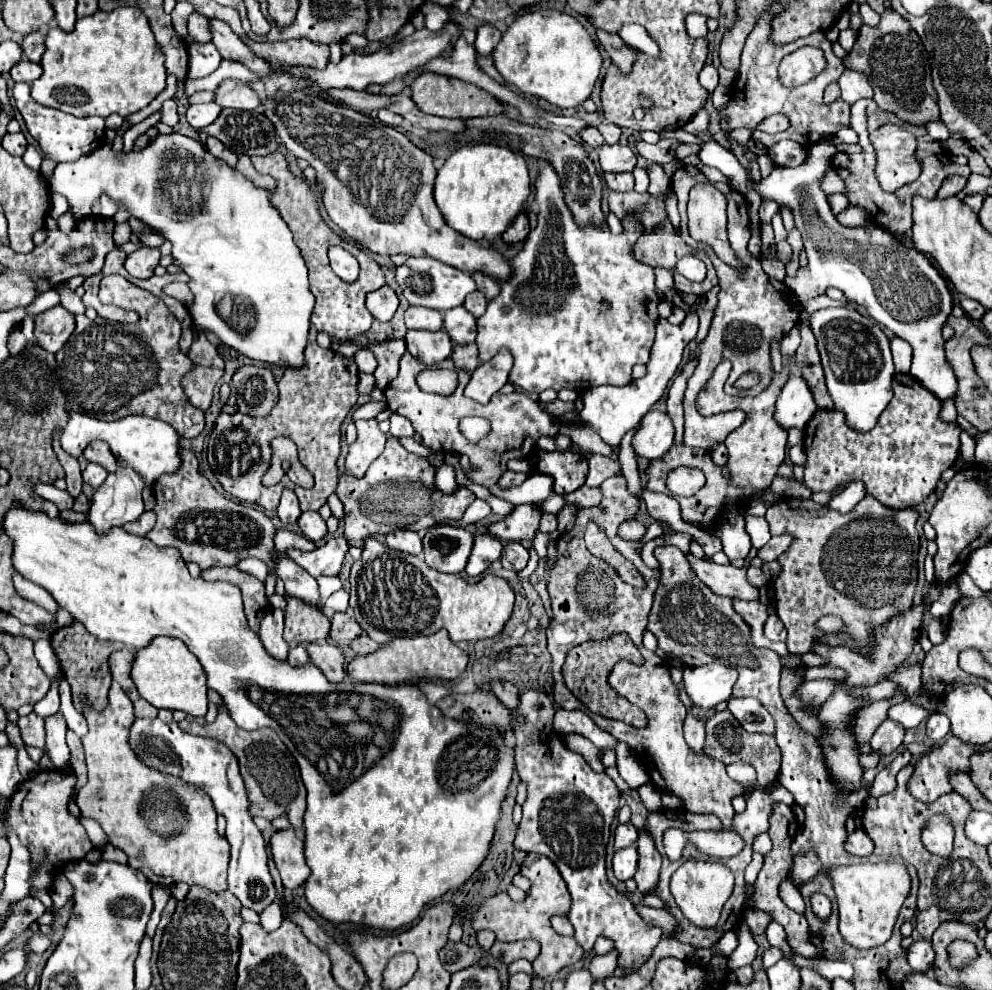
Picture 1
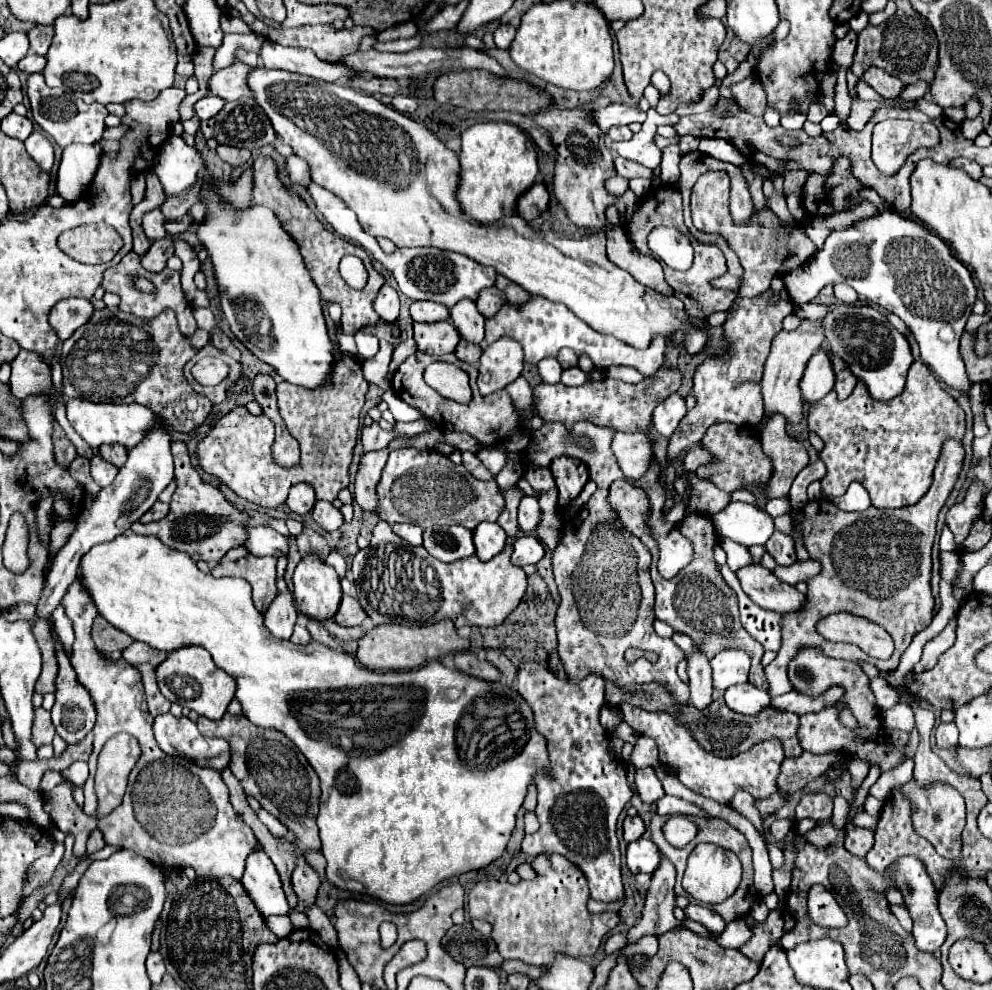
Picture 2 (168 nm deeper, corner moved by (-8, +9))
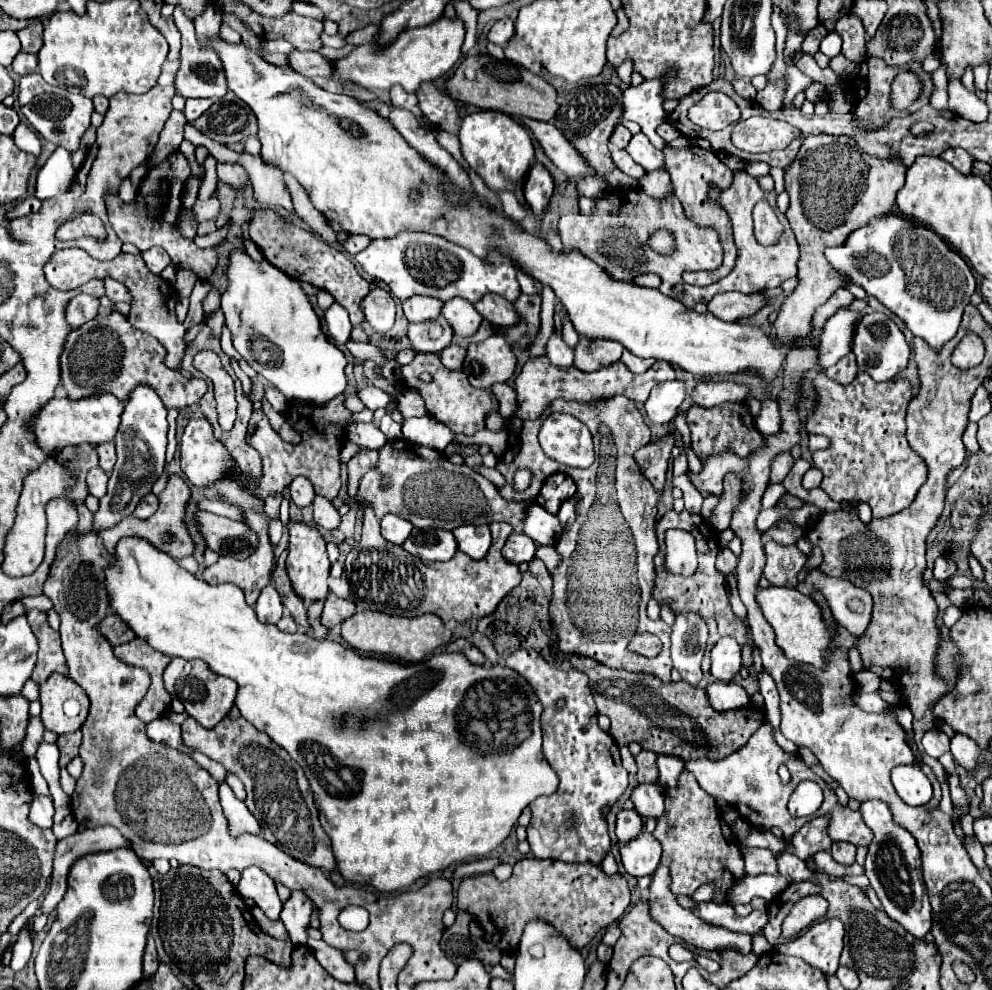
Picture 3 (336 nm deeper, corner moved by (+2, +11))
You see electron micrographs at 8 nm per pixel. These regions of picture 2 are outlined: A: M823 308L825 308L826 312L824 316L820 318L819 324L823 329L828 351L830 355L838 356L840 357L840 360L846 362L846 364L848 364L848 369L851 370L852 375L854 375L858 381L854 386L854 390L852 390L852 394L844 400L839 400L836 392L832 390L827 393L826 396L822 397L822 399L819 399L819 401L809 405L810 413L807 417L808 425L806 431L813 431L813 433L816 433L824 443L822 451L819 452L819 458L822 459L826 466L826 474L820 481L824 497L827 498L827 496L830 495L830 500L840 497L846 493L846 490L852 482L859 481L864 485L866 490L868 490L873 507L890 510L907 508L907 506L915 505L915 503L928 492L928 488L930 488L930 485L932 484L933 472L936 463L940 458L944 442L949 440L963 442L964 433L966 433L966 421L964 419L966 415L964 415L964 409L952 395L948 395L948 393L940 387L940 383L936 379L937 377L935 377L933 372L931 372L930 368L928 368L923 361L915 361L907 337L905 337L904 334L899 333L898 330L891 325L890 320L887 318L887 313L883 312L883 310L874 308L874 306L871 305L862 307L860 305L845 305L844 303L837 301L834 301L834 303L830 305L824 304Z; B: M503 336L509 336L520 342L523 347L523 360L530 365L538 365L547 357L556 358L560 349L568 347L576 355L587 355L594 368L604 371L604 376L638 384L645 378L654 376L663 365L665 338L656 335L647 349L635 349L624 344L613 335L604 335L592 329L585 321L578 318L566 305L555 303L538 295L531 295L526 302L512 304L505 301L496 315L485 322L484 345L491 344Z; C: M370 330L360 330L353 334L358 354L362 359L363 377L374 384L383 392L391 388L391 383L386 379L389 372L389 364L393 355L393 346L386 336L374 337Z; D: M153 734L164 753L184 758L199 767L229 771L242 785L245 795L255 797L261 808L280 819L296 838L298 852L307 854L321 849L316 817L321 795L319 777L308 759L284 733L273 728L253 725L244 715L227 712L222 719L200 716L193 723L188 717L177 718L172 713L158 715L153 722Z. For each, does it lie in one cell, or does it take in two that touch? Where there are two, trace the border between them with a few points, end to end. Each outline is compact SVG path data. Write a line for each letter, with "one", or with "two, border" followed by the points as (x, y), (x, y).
A: two, border (914, 360), (907, 370), (903, 388), (888, 400), (873, 399), (858, 381)
B: two, border (604, 371), (613, 365), (629, 365), (636, 368), (645, 377)
C: two, border (380, 337), (377, 352), (370, 358), (362, 359)
D: two, border (195, 723), (197, 729), (202, 734), (222, 736), (228, 741), (230, 747), (229, 767)

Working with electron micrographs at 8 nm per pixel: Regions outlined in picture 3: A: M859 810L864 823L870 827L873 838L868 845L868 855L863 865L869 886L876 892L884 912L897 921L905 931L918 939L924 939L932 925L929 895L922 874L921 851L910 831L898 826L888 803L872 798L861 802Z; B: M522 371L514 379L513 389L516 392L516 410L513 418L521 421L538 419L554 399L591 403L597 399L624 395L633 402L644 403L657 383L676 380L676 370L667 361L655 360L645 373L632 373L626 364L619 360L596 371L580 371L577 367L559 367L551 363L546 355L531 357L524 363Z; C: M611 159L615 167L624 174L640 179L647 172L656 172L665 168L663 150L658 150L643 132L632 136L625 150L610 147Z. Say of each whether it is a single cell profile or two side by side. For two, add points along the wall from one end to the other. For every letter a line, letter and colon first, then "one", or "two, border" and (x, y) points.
A: one
B: one
C: two, border (624, 150), (636, 161), (647, 171)

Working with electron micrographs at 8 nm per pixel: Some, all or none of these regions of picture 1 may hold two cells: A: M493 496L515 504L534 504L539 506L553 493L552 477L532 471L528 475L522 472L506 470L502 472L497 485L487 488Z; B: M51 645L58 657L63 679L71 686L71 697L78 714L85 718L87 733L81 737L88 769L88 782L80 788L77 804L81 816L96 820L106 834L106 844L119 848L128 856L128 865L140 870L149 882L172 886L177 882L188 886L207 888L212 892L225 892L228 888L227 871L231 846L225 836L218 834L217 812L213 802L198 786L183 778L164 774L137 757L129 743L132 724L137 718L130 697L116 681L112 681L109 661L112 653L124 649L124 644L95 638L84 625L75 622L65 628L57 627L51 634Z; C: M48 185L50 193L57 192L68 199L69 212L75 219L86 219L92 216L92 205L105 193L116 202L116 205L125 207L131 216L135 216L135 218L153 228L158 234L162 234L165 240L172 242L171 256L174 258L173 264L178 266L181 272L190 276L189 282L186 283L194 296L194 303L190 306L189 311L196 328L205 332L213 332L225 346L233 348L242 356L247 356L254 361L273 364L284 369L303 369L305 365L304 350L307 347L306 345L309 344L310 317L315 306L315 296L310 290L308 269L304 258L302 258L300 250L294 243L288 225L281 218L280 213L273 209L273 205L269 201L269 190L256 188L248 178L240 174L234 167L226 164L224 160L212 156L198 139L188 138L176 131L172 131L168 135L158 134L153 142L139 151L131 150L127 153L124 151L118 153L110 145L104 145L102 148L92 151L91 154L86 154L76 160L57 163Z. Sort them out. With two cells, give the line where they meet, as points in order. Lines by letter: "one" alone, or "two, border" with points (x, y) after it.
A: two, border (527, 475), (519, 485), (506, 488), (497, 485)
B: two, border (112, 681), (107, 691), (106, 705), (100, 710), (95, 710), (87, 705), (81, 714)
C: one

